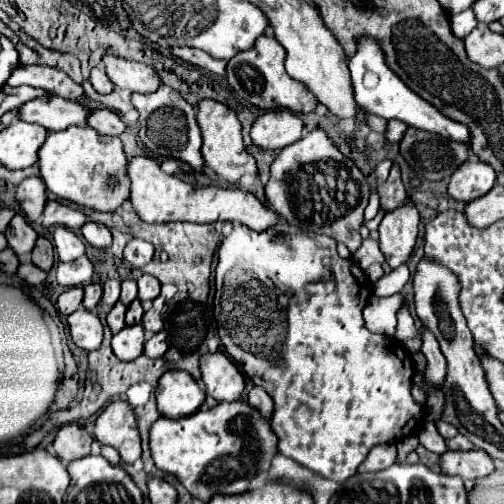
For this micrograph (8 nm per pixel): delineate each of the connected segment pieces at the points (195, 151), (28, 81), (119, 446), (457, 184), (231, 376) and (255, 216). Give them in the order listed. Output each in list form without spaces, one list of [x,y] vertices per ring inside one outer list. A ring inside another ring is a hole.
[[[160,85],[160,89],[156,93],[148,93],[148,95],[134,93],[132,103],[140,113],[138,137],[148,153],[152,153],[156,157],[178,159],[178,161],[190,165],[192,171],[204,173],[204,159],[200,153],[202,135],[200,135],[200,127],[196,121],[196,109],[188,101],[184,103],[182,95],[176,89]],[[160,109],[172,109],[172,111],[160,111]]]
[[[20,65],[12,75],[8,77],[6,85],[10,87],[20,87],[20,85],[30,85],[30,87],[40,87],[48,89],[48,93],[78,101],[84,97],[82,85],[74,83],[66,73],[60,73],[54,67],[38,67],[38,65]]]
[[[126,401],[110,403],[94,421],[94,437],[120,453],[122,463],[134,463],[142,455],[136,415]]]
[[[478,159],[466,161],[450,179],[448,195],[456,201],[470,203],[486,195],[496,185],[496,173],[490,165],[480,163]]]
[[[208,353],[200,359],[206,393],[216,401],[238,401],[244,391],[244,377],[224,353]]]
[[[132,157],[126,163],[126,175],[130,179],[130,203],[134,211],[146,223],[170,223],[170,221],[190,221],[190,223],[216,223],[230,221],[246,225],[254,231],[266,231],[278,223],[278,215],[266,209],[252,193],[240,189],[222,187],[200,187],[180,181],[178,177],[166,175],[154,159]]]

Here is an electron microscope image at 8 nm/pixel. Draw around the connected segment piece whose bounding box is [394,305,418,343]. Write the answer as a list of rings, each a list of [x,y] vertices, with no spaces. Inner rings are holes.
[[[404,305],[400,311],[398,311],[398,327],[396,327],[396,333],[394,337],[398,341],[404,343],[404,339],[410,339],[410,337],[416,337],[418,329],[410,317],[410,311],[408,311],[408,305]]]

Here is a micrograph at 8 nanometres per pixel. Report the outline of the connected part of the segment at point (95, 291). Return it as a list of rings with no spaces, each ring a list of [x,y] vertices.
[[[90,283],[90,285],[84,287],[84,301],[82,301],[82,305],[84,305],[86,309],[94,311],[96,305],[100,303],[100,297],[102,297],[102,285]]]

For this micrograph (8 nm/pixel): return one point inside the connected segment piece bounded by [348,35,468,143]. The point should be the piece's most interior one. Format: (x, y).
(377, 88)

